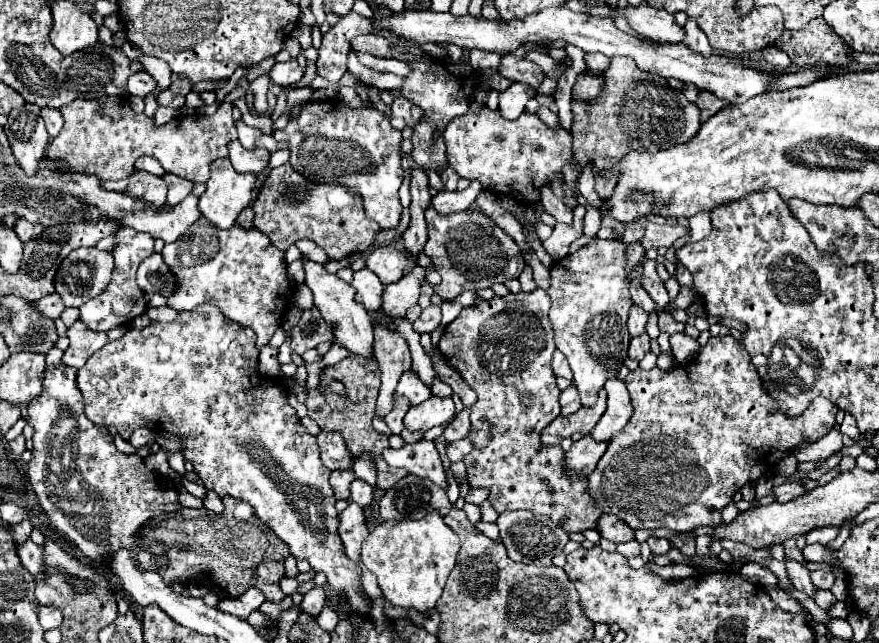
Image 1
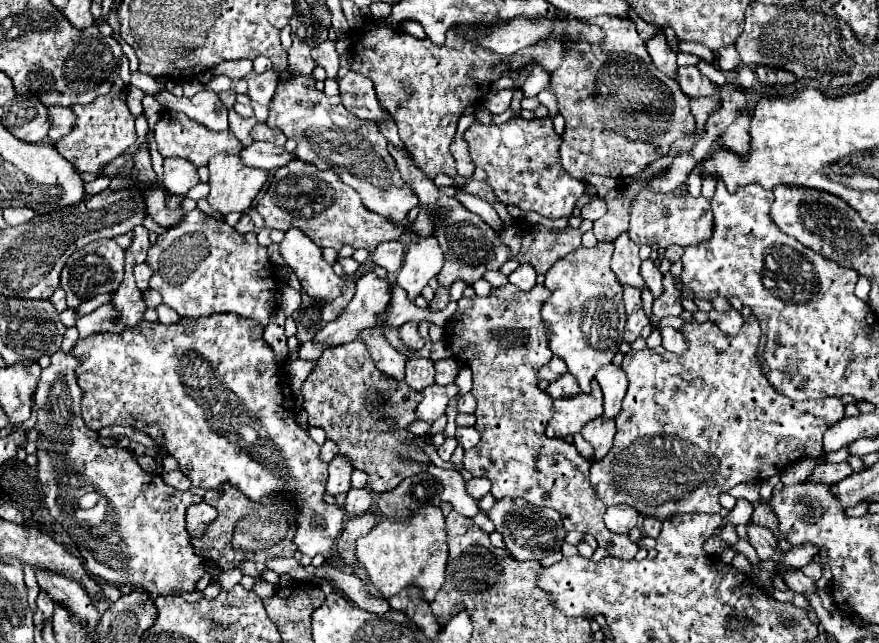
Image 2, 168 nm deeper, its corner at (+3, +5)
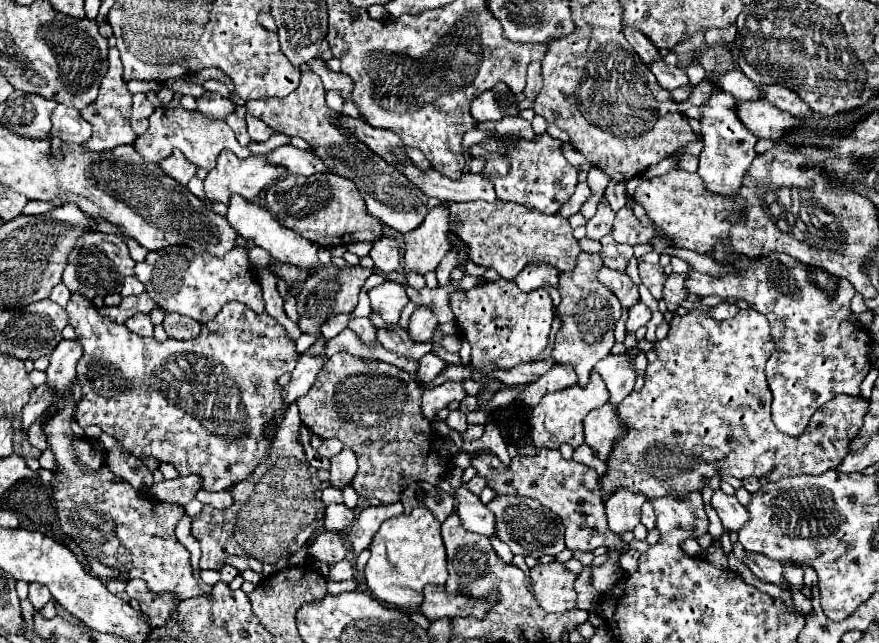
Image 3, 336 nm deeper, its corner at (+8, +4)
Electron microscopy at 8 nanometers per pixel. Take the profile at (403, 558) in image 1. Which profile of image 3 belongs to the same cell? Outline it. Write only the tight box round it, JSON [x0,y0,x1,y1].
[365,508,447,610]

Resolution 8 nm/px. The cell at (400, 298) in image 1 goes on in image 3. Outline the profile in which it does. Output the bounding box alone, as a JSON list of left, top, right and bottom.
[403,206,451,276]

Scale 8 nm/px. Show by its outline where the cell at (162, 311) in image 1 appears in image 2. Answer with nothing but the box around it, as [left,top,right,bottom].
[156,305,180,325]

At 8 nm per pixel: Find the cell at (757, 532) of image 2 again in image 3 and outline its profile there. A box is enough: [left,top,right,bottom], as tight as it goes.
[711,490,749,532]

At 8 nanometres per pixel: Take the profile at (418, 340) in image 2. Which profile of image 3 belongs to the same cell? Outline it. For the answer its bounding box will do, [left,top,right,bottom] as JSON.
[409,306,437,342]

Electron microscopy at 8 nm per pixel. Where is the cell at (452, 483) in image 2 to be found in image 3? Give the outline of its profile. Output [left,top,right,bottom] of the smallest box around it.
[453,486,495,536]

